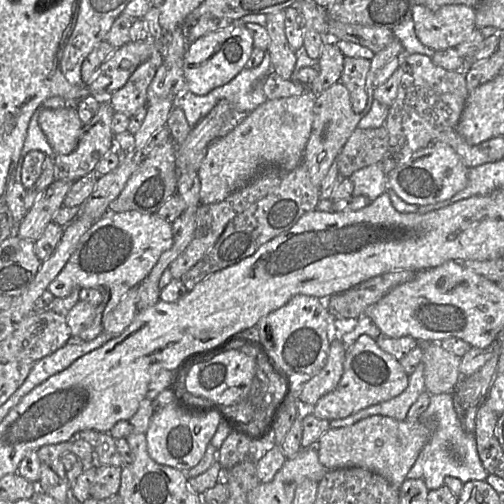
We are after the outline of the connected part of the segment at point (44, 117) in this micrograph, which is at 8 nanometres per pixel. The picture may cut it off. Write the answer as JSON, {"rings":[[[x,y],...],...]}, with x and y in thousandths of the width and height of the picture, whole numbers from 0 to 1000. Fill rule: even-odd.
{"rings":[[[151,210],[89,216],[81,222],[75,242],[111,308],[137,306],[153,292],[167,246],[157,236]]]}

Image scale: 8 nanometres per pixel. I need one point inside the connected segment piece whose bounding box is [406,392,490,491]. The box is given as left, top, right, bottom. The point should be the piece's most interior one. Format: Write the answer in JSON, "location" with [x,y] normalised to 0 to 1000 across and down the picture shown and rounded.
{"location":[895,897]}

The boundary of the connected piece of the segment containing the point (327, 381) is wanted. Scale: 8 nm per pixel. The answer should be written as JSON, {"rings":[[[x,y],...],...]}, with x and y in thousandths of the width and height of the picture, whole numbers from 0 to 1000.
{"rings":[[[663,669],[643,728],[599,766],[593,780],[591,794],[605,808],[623,808],[639,786],[669,768],[681,742],[685,704],[687,692],[675,669]]]}

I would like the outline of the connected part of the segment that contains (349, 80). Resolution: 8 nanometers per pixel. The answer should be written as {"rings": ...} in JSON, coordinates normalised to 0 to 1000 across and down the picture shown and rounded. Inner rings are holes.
{"rings":[[[685,113],[675,163],[688,173],[696,188],[700,218],[720,220],[730,202],[726,155],[736,119],[714,113]]]}

